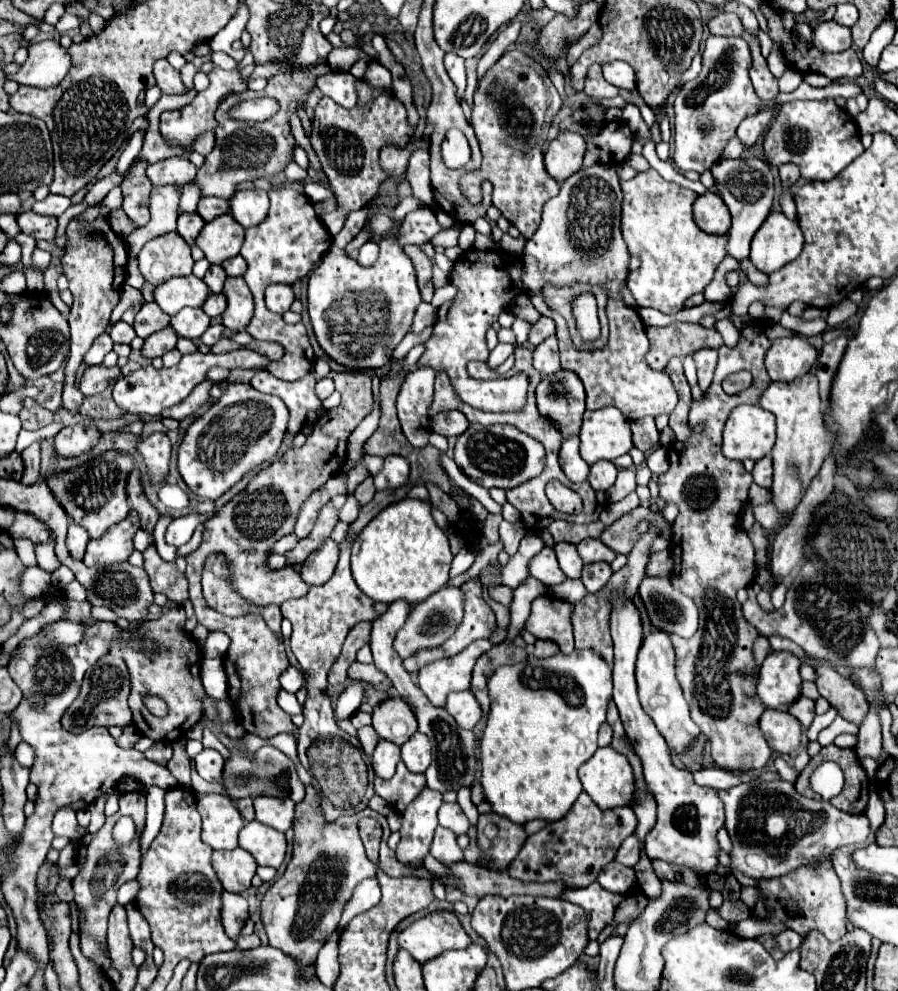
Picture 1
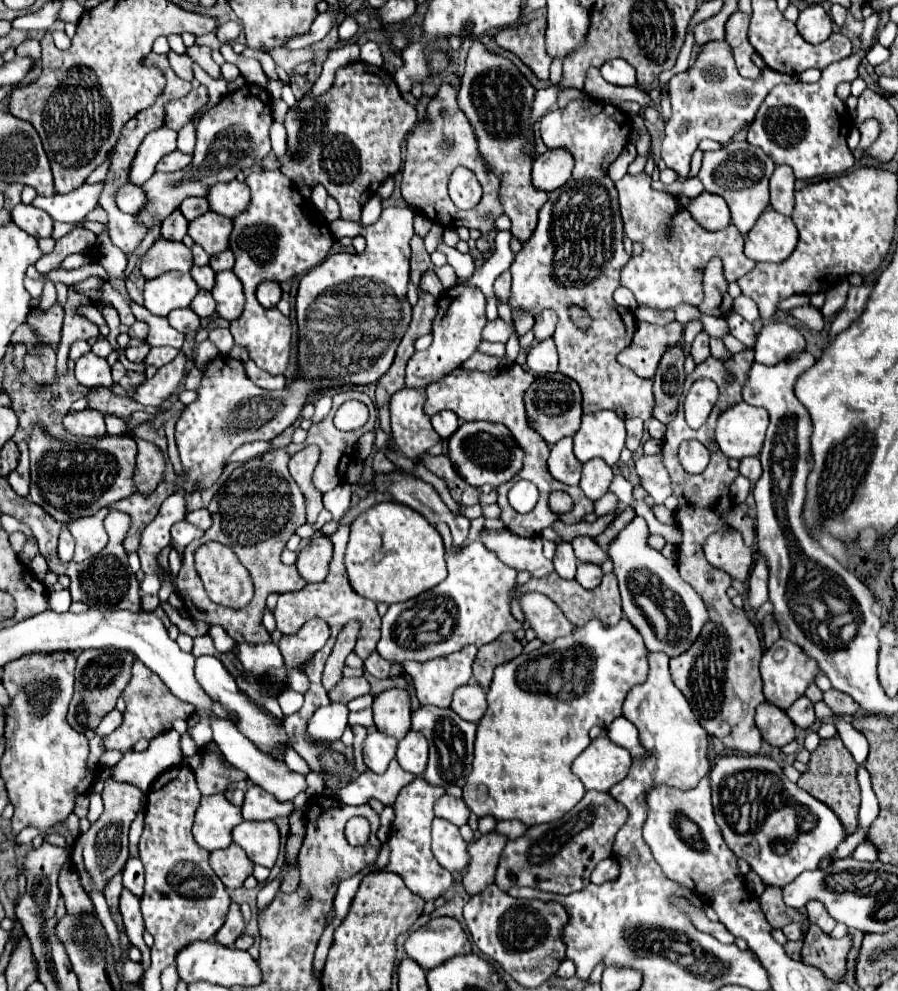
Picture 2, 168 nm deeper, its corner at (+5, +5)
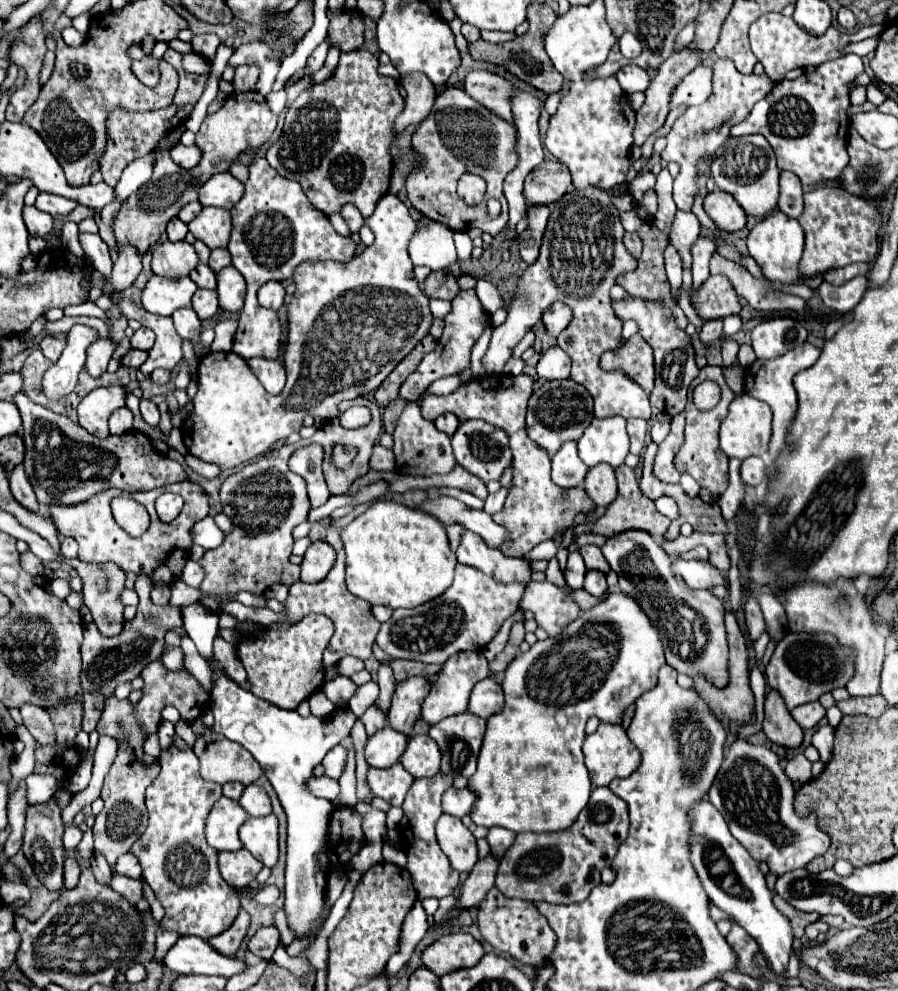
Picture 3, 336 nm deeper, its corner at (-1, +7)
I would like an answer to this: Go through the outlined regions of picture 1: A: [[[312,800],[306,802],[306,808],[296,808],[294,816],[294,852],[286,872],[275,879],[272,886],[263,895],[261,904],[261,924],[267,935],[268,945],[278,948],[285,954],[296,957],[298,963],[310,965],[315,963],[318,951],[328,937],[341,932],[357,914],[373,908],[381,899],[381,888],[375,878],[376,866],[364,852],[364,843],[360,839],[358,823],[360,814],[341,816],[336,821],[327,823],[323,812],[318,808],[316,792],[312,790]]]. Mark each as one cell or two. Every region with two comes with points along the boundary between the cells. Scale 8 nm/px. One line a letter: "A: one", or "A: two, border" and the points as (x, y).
A: two, border (374, 877), (364, 879), (354, 889), (352, 897), (343, 908), (336, 928), (337, 931)

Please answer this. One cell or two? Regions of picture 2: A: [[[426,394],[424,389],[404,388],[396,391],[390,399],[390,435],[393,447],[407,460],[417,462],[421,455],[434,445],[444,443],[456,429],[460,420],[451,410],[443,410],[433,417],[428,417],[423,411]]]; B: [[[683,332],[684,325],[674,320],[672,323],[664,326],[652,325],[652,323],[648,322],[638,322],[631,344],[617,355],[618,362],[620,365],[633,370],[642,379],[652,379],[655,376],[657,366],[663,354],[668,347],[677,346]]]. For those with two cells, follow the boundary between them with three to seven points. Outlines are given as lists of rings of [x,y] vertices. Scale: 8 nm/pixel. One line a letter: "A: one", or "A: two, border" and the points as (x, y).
A: two, border (430, 417), (432, 428), (443, 442)
B: one

